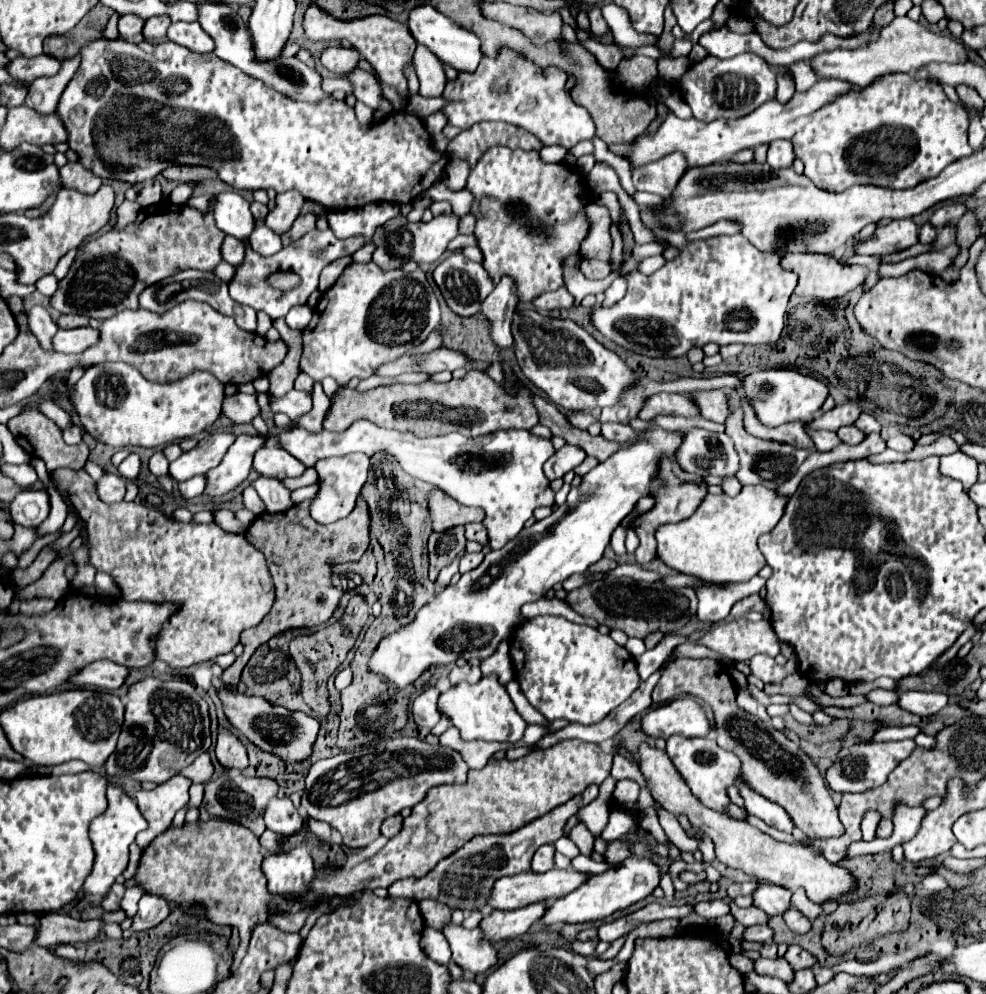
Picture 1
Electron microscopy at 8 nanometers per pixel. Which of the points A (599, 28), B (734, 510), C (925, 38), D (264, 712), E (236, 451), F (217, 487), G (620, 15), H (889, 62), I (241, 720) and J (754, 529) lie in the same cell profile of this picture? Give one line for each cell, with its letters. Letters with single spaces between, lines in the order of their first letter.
A
B J
C H
D I
E F
G

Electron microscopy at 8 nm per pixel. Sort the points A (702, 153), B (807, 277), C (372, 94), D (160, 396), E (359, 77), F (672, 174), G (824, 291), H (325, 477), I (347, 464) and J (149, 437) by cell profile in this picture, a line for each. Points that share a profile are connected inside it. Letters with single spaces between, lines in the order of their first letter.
A
B G
C E
D J
F
H I

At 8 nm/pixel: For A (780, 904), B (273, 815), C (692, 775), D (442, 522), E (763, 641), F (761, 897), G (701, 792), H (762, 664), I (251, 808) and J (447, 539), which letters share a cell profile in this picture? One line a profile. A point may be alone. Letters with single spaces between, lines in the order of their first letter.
A F
B
C G
D
E
H
I
J

